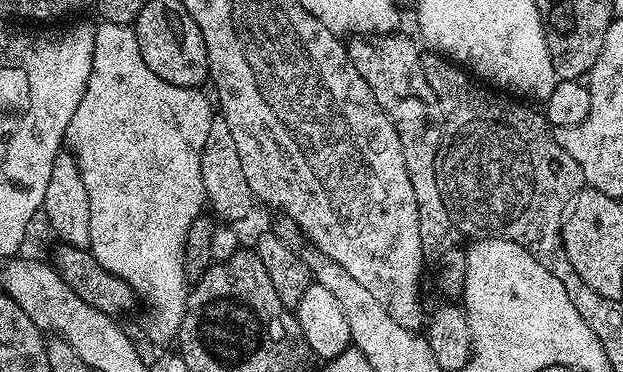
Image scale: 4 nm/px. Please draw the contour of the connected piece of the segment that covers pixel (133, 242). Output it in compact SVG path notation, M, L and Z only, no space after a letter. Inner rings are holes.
M102 21L95 26L94 36L92 73L66 130L69 150L78 160L84 189L88 189L88 250L108 273L128 281L144 307L146 303L151 317L158 323L166 323L170 333L174 333L182 324L188 294L184 237L188 237L188 225L192 225L207 206L200 157L208 137L208 125L212 125L216 111L205 90L168 85L168 81L156 77L156 73L144 65L133 26Z

